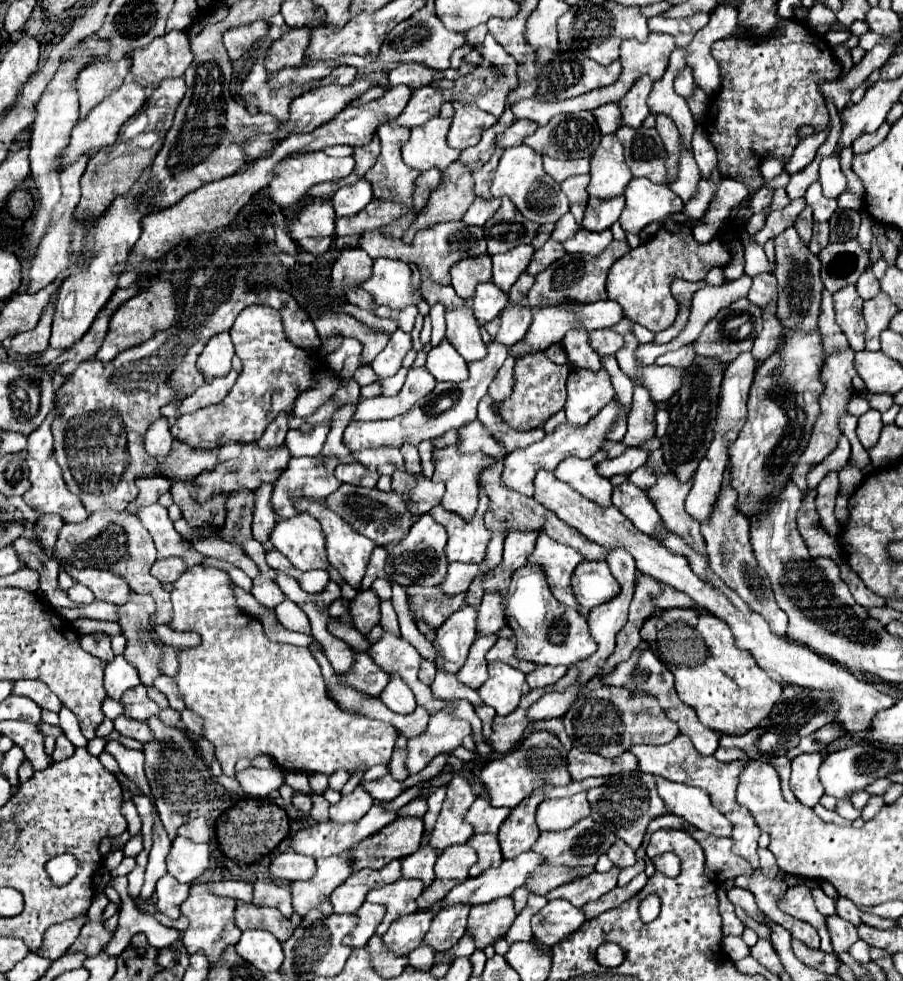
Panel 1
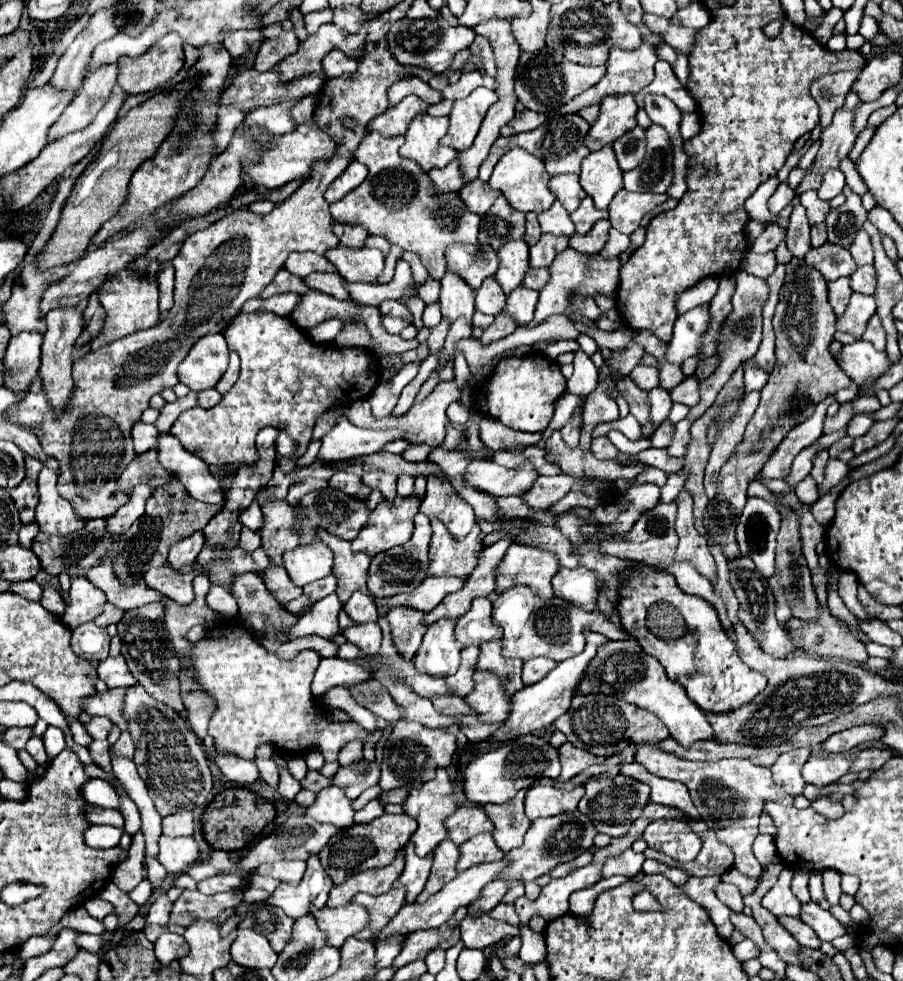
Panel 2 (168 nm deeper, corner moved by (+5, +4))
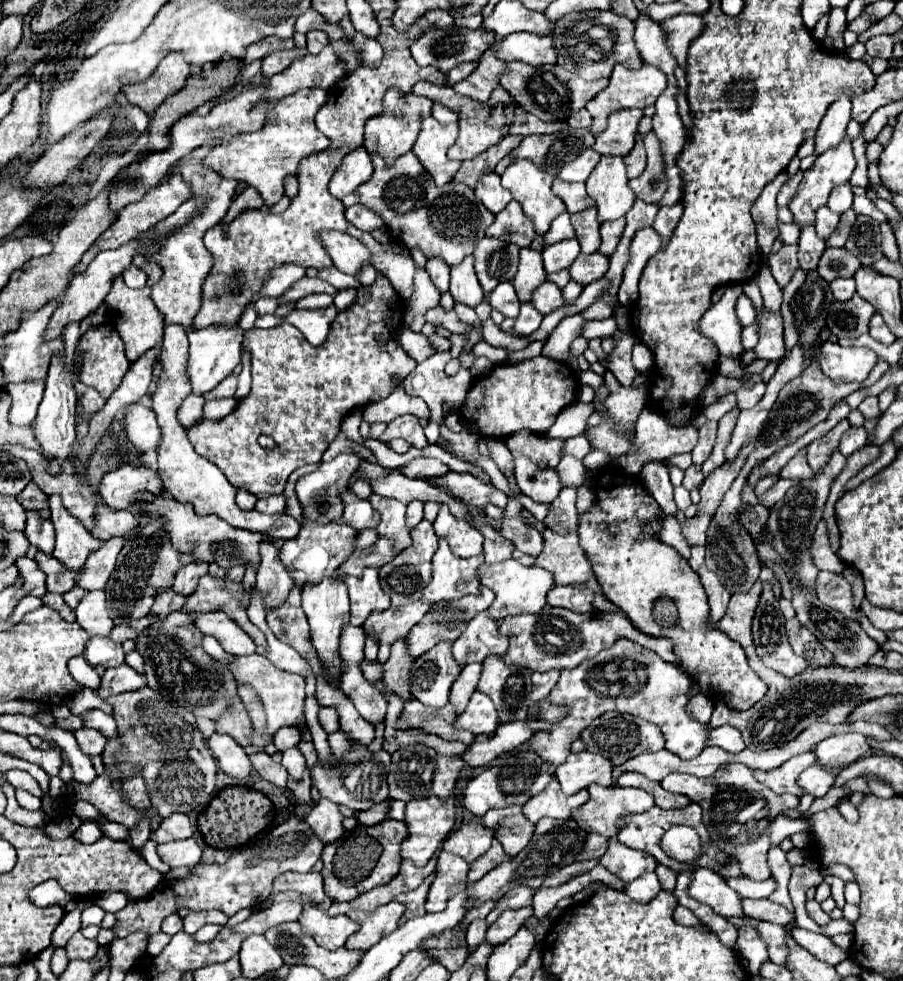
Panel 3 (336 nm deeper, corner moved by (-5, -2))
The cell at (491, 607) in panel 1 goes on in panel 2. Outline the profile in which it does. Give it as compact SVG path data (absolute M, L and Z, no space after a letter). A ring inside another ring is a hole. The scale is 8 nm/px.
M480 596L472 602L472 608L458 618L456 622L456 640L464 646L482 644L494 638L500 638L500 626L496 626L490 618L492 602L486 596Z

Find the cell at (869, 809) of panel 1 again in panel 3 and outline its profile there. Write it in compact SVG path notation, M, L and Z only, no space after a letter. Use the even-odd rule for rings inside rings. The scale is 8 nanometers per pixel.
M846 800L846 802L838 802L838 810L840 814L848 820L850 824L856 824L858 822L858 810Z

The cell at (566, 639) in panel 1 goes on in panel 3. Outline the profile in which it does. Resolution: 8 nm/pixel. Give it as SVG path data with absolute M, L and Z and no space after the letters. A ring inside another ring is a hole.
M546 606L538 614L520 614L520 616L508 616L500 624L500 632L510 638L510 648L504 654L504 662L510 666L522 666L538 672L548 672L548 670L564 670L564 668L576 668L588 658L594 658L598 652L610 648L618 638L628 638L632 642L638 642L640 646L654 650L656 654L662 656L662 660L680 664L678 656L672 652L672 644L666 638L650 638L634 624L624 614L606 614L606 612L588 612L588 614L574 614L572 610L566 608L550 608Z

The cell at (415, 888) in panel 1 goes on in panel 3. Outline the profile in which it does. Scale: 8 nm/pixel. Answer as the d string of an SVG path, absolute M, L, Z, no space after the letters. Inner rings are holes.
M398 902L384 904L372 912L350 910L348 914L352 916L352 920L358 920L360 930L354 936L350 936L344 948L350 948L350 950L372 948L374 944L378 944L378 940L382 940L382 936L388 936L398 928L398 920L404 914L404 910L406 906Z

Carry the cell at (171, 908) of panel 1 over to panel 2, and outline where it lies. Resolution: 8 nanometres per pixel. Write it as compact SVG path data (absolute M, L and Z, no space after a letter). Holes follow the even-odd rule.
M162 892L162 894L158 894L158 898L152 902L152 906L150 906L150 910L148 910L148 916L146 916L146 922L148 922L148 924L160 924L160 926L164 926L164 924L168 924L170 912L172 912L172 902L168 900L166 892Z

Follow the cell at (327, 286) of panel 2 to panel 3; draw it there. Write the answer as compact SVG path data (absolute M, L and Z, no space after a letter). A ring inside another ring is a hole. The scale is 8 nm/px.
M302 278L302 280L298 280L298 284L294 284L282 298L278 298L278 304L282 306L282 304L290 304L290 302L296 302L296 300L300 300L302 296L308 296L310 292L324 292L324 294L330 294L330 296L334 296L336 294L336 288L334 286L330 286L328 282L324 282L324 280L320 280L320 278Z

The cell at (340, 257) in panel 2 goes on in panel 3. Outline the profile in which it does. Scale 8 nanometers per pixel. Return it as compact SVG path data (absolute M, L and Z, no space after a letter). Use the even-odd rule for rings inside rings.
M326 230L318 234L320 244L326 248L328 256L332 258L334 266L344 274L356 274L362 262L370 262L368 248L362 246L356 238L346 236L338 230Z

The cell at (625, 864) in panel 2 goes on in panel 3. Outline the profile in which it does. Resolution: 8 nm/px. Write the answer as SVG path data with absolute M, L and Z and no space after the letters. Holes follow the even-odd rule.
M616 836L608 840L608 850L600 858L600 864L606 866L606 870L616 874L624 882L632 882L646 872L654 872L658 866L658 862L652 856L648 856L642 850L626 848L624 844L618 842Z

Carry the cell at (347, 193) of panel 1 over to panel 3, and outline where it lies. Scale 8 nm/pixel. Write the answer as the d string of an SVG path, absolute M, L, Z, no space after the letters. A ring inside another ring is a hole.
M364 146L354 148L342 158L338 172L334 172L330 180L330 194L334 198L344 198L354 192L360 184L364 184L372 176L372 160Z

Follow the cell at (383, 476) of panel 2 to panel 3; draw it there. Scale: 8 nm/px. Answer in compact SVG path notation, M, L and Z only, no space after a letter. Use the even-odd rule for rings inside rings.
M378 494L370 496L370 504L374 504L374 510L380 512L380 524L376 528L378 536L388 536L388 540L394 540L394 554L402 552L410 546L410 532L404 526L404 514L406 506L392 498L382 498Z

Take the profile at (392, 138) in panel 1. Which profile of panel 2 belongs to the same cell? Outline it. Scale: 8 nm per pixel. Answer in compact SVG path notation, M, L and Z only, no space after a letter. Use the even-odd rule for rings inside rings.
M368 132L356 150L356 160L368 168L366 180L342 200L330 204L332 218L350 224L364 226L368 234L386 238L390 244L398 244L402 250L416 252L434 280L440 280L446 272L444 250L452 242L476 244L480 216L468 212L458 192L444 196L432 196L432 182L428 174L412 160L404 160L398 148L404 144L404 136L384 138L380 132Z

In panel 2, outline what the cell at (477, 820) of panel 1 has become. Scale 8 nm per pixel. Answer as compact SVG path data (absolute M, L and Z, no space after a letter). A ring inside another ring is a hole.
M480 804L460 806L444 824L450 832L448 838L458 846L476 834L494 830L494 824L490 822L488 814L484 812L484 806L480 806Z

